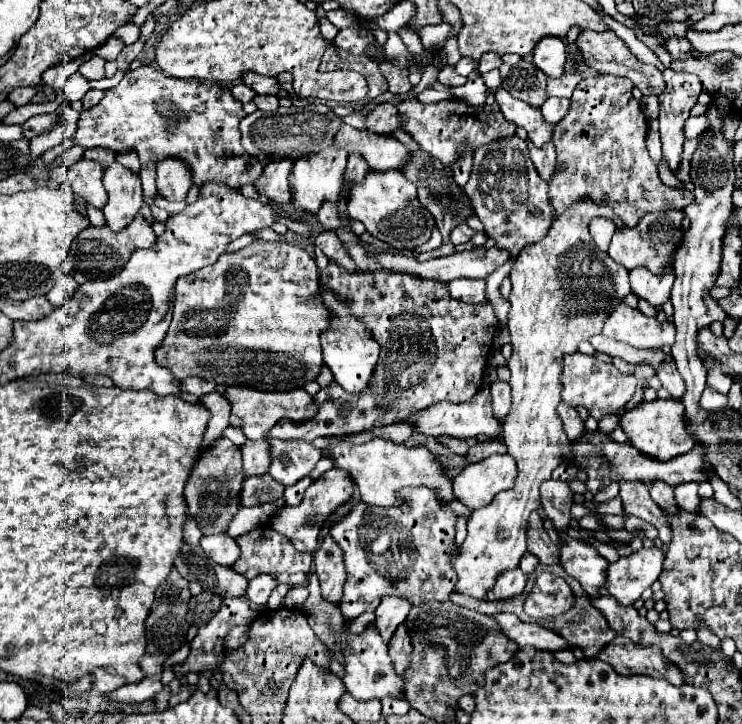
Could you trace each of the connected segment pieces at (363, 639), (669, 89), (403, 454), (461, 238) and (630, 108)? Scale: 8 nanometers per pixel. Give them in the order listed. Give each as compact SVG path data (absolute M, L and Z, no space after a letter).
M346 621L336 635L336 645L344 655L344 687L354 699L384 699L386 695L402 695L402 675L396 675L388 657L388 645L382 641L374 623L368 623L360 633L350 631Z
M670 67L664 69L664 81L666 81L666 89L664 93L658 95L660 99L660 137L662 137L662 155L668 159L668 165L672 171L678 169L680 165L680 155L682 155L682 143L684 143L684 133L682 133L682 125L690 115L690 109L696 105L698 95L702 91L702 83L696 75L686 73L686 71L674 71Z
M342 437L342 439L336 439L334 443L330 443L326 447L326 451L330 453L334 467L344 469L352 477L354 485L360 489L364 503L380 505L380 507L398 505L400 501L394 497L394 493L406 485L412 485L412 487L426 485L432 491L438 491L438 495L446 501L450 501L454 497L452 495L452 481L444 475L442 467L434 461L434 455L422 445L408 447L404 443L386 441L382 437L374 437L368 443L354 445L346 437Z
M458 225L458 227L450 233L450 241L452 241L454 245L466 243L466 241L470 241L472 235L474 235L474 231L472 231L468 225Z
M594 75L586 77L578 83L578 87L572 93L572 103L566 113L566 119L554 125L554 135L552 141L556 145L556 171L548 183L548 201L554 207L552 221L556 221L568 207L582 199L590 199L596 205L610 207L618 219L626 227L638 225L640 217L648 213L664 213L664 211L682 211L686 205L694 201L694 195L686 189L674 189L668 187L660 181L656 161L648 155L646 149L646 131L648 131L648 121L642 113L642 107L638 99L632 95L632 81L626 77L616 77L616 75Z

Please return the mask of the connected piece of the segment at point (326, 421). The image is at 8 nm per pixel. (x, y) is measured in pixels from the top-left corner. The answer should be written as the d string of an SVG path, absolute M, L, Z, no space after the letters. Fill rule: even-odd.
M336 263L322 269L320 279L346 299L352 299L354 315L374 331L380 343L380 359L372 373L370 387L358 393L358 399L344 399L342 387L332 381L314 395L318 411L312 419L280 419L268 437L302 441L342 437L398 423L440 401L466 403L474 397L482 383L492 335L498 329L498 319L496 315L492 319L494 309L490 303L468 305L456 301L444 283L412 275L390 275L386 271L350 273ZM424 357L428 357L426 363L420 361Z

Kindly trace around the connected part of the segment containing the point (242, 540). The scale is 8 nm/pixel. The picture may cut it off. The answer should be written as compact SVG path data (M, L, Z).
M260 527L256 531L250 531L246 535L236 537L242 555L238 561L232 565L234 571L244 575L246 579L254 579L258 575L272 575L278 583L288 583L288 585L304 585L310 577L312 569L312 553L300 553L294 549L294 545L288 539L282 539L276 531L270 531L270 527Z

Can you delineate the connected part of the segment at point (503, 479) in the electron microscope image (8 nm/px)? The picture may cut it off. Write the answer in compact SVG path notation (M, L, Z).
M490 455L468 465L454 479L454 495L470 511L486 505L496 493L510 489L516 479L514 459L506 455Z

